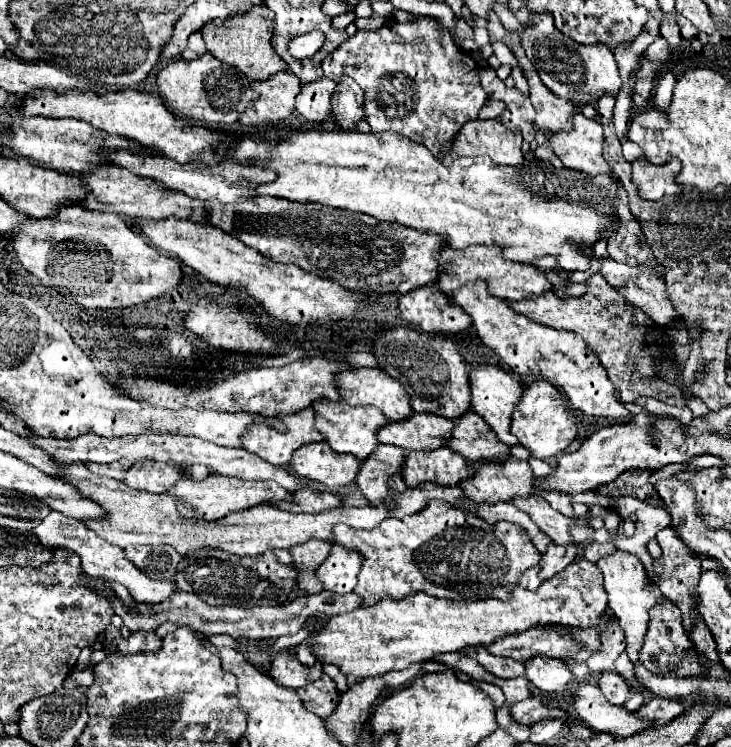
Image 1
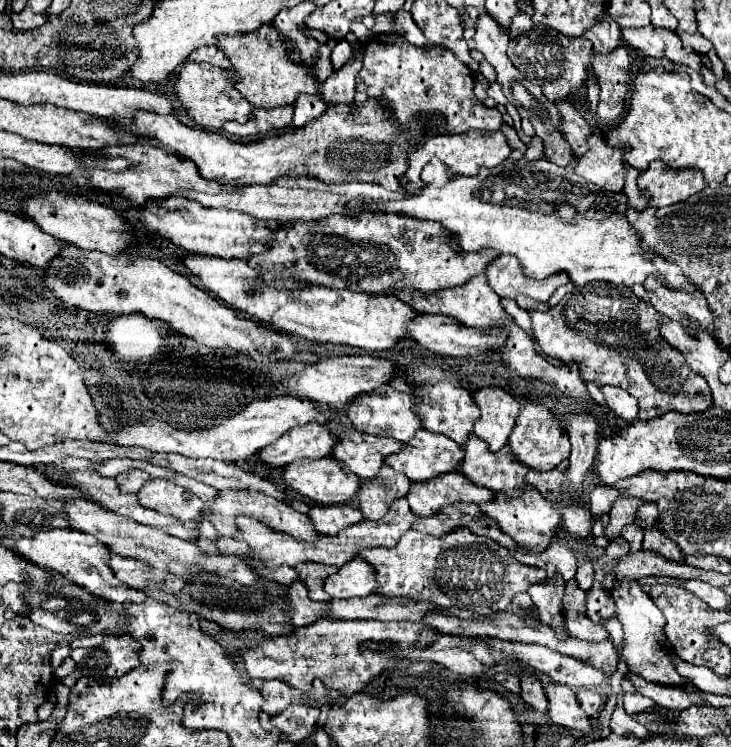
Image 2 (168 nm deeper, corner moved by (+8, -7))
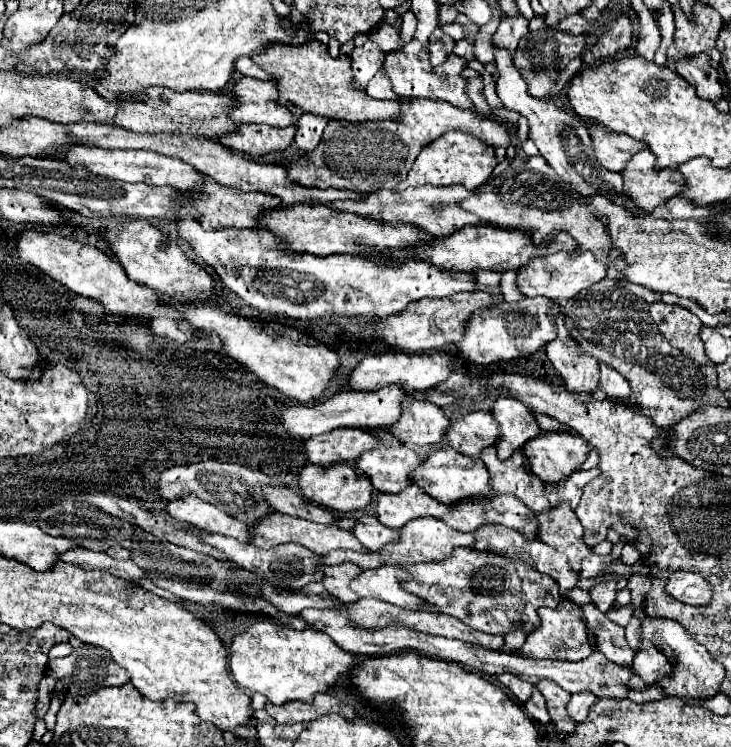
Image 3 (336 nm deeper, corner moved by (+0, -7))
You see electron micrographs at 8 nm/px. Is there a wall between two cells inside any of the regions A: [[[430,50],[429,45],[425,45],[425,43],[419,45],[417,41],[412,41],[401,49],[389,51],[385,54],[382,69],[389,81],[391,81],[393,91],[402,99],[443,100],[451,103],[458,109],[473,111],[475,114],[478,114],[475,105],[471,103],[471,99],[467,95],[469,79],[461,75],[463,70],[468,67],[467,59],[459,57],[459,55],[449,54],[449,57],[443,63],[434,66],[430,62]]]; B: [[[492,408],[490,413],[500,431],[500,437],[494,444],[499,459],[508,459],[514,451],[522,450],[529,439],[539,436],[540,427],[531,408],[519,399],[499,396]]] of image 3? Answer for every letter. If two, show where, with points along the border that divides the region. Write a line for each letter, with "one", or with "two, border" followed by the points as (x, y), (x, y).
A: one
B: one

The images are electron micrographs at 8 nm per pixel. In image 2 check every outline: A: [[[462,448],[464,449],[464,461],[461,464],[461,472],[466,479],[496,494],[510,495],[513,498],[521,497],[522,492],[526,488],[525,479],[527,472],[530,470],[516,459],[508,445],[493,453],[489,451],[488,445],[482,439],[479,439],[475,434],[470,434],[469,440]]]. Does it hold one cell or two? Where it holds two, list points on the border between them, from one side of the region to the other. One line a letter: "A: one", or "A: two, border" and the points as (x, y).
A: one

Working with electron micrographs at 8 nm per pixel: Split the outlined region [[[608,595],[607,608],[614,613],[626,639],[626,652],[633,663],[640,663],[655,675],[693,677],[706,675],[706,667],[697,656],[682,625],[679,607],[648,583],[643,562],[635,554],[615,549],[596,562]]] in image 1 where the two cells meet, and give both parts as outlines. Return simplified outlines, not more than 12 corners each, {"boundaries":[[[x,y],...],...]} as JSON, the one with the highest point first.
{"boundaries":[[[615,549],[596,562],[633,663],[662,602],[643,562]],[[665,595],[649,609],[638,663],[659,676],[706,675]]]}

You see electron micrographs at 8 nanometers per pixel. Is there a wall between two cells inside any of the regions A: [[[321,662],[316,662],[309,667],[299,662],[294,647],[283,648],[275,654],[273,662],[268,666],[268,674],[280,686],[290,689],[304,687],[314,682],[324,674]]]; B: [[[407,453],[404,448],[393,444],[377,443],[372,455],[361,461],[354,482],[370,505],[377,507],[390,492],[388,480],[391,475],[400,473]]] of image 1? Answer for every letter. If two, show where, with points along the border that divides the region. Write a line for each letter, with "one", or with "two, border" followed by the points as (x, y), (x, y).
A: one
B: one

